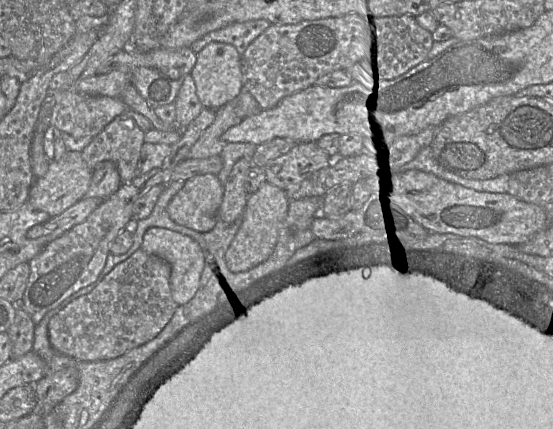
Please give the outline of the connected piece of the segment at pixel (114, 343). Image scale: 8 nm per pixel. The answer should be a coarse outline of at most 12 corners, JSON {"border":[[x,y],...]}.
{"border":[[142,248],[59,309],[51,345],[81,361],[153,339],[179,306]]}

